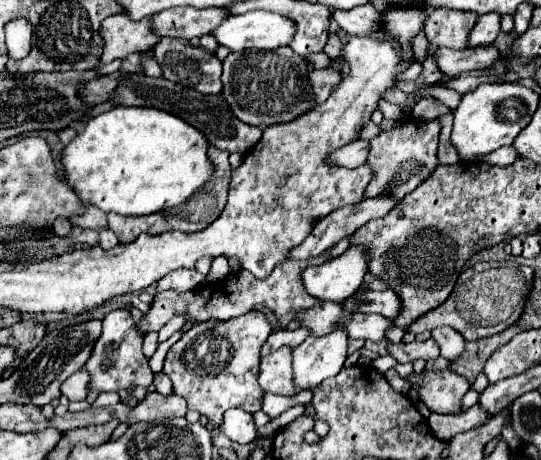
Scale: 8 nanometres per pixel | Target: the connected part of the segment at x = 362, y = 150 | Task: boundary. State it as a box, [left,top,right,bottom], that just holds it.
[325,141,369,169]

